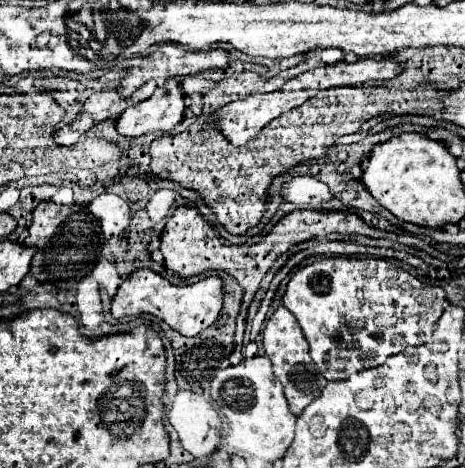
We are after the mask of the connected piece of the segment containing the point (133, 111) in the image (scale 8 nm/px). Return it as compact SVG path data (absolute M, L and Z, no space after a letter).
M176 77L166 79L152 97L128 107L116 121L120 135L138 137L144 133L170 133L182 119L186 109L186 95Z

